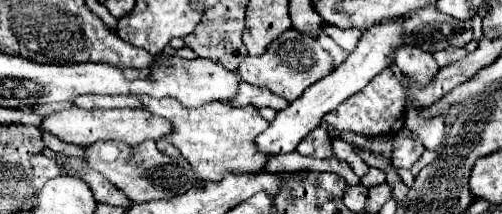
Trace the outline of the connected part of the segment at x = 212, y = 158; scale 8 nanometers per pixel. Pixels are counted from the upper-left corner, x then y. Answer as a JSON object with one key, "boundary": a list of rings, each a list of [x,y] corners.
{"boundary":[[[135,95],[143,109],[147,109],[153,115],[165,117],[171,121],[173,129],[163,137],[163,141],[175,145],[191,165],[197,177],[205,181],[221,181],[227,171],[233,173],[249,173],[249,171],[259,171],[267,163],[267,155],[259,153],[253,139],[267,129],[267,121],[259,115],[257,107],[245,105],[245,107],[233,107],[233,105],[223,105],[223,103],[209,103],[201,107],[183,107],[175,97],[163,97],[163,99],[153,99],[149,95]]]}

